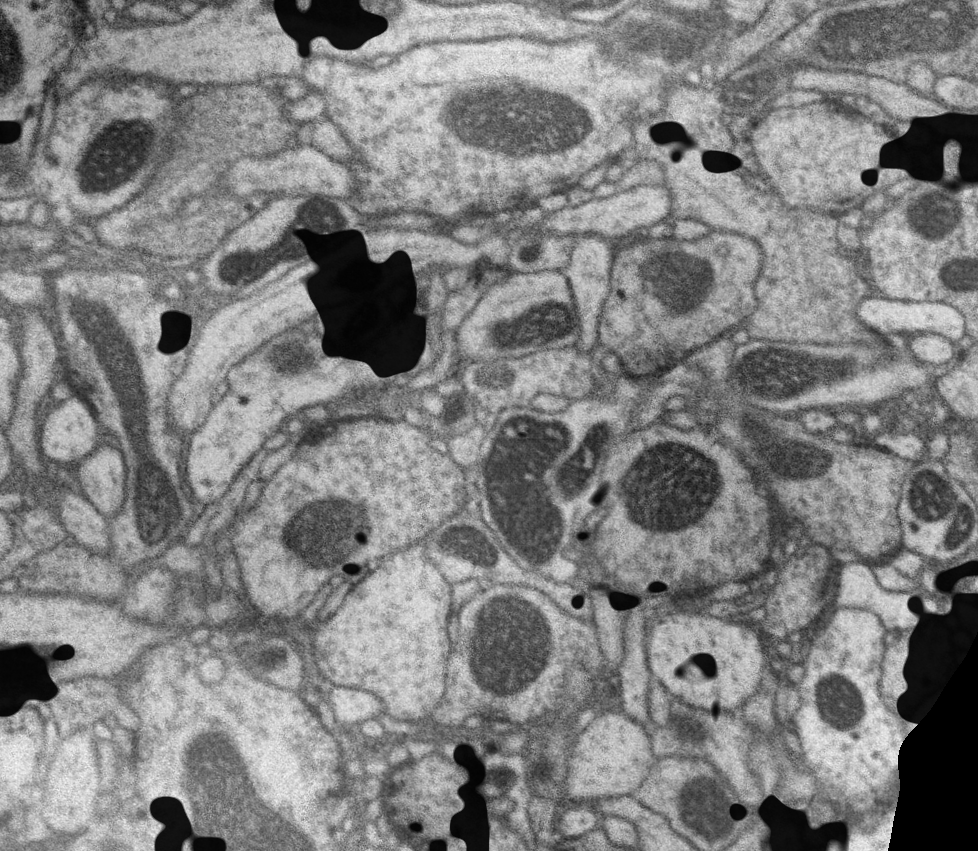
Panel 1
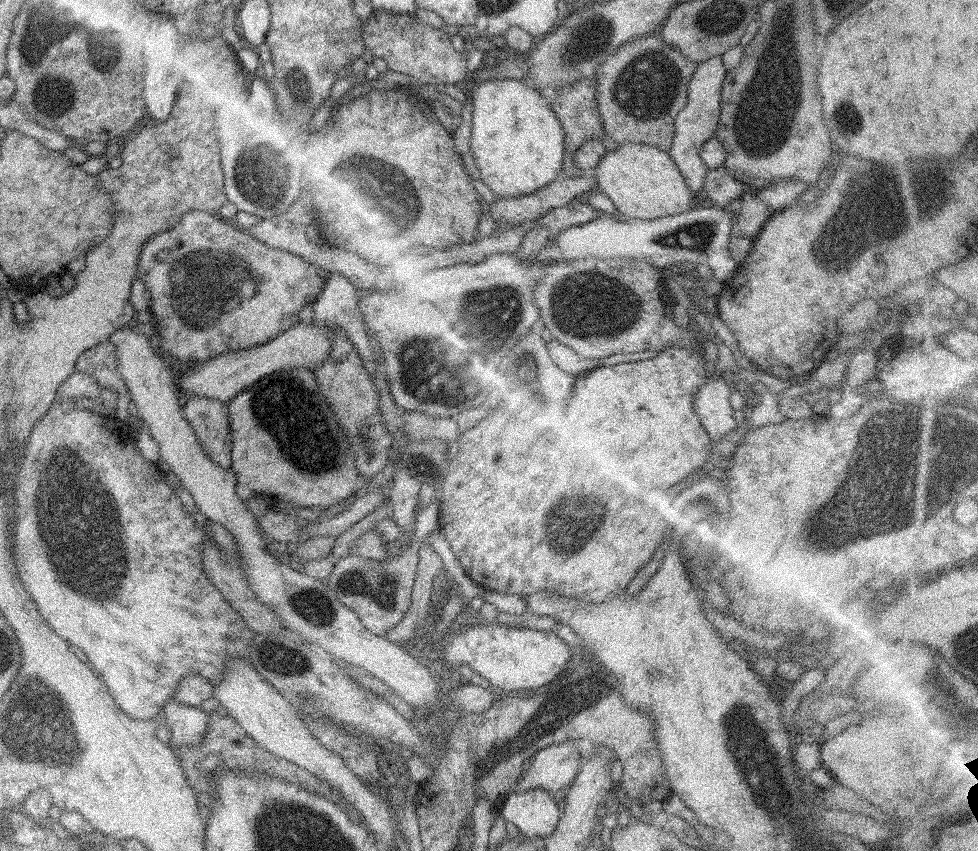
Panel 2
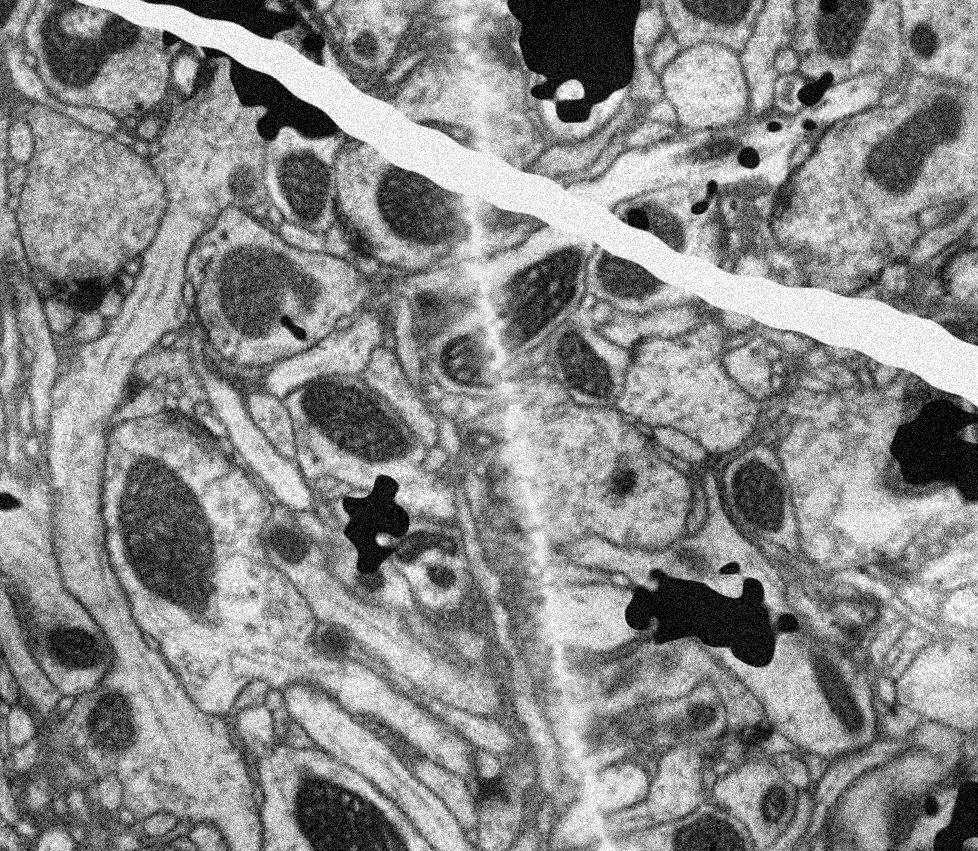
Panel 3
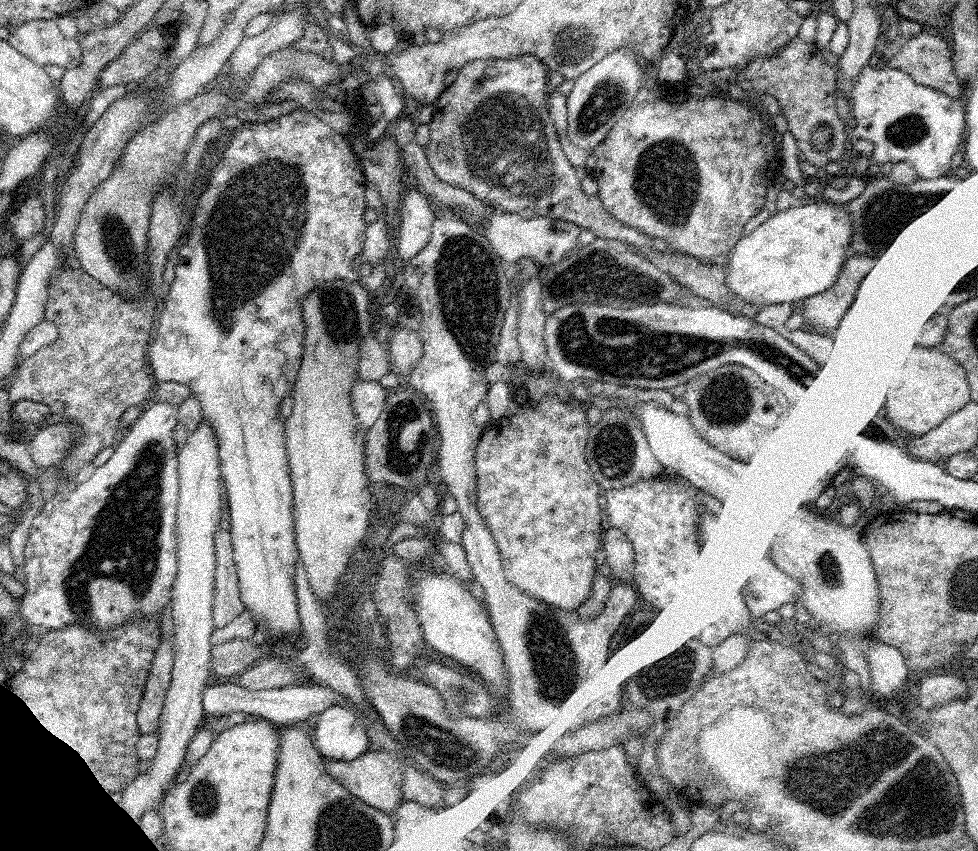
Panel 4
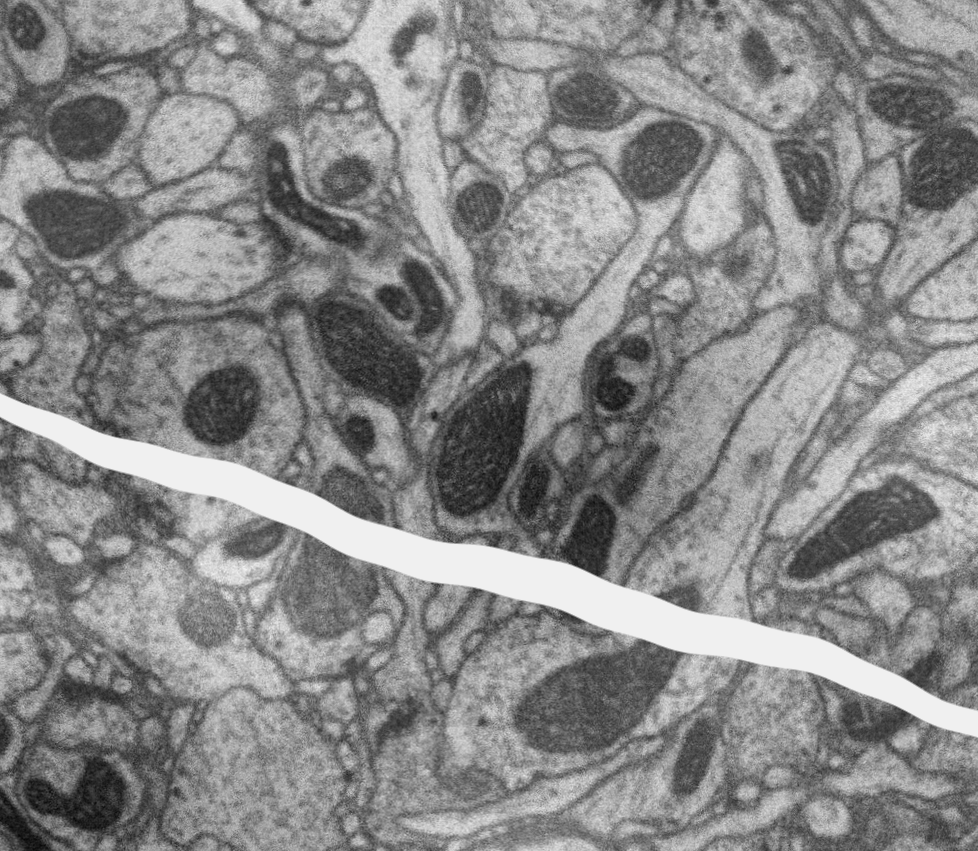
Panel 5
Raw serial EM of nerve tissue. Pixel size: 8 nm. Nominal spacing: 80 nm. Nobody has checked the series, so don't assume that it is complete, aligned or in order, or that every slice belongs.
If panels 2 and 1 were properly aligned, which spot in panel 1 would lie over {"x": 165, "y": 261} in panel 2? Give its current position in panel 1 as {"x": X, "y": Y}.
{"x": 716, "y": 259}

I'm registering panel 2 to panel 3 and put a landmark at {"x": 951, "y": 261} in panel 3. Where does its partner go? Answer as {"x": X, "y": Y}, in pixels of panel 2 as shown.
{"x": 897, "y": 355}

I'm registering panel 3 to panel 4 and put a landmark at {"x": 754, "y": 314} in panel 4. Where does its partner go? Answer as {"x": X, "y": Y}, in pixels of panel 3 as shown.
{"x": 597, "y": 158}

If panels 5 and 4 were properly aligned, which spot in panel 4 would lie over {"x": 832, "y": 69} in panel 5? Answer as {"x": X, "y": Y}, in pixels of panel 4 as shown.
{"x": 519, "y": 850}

